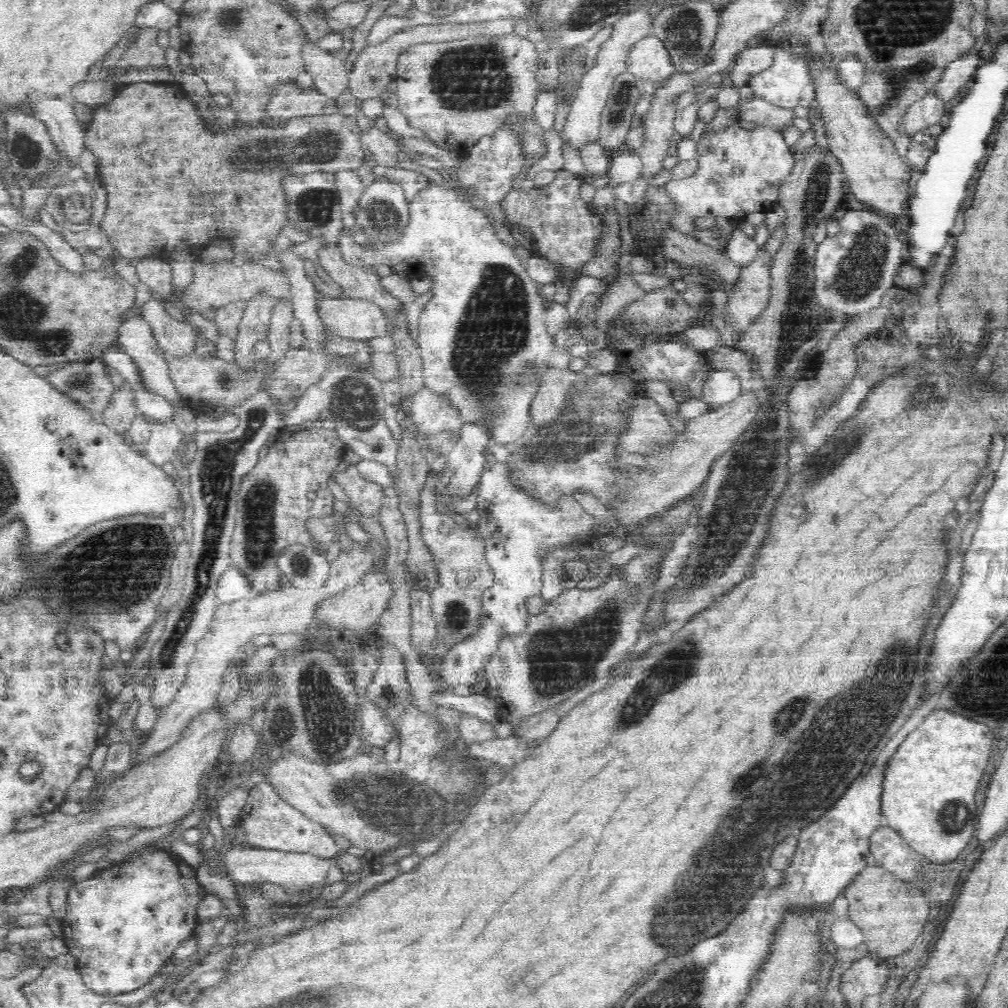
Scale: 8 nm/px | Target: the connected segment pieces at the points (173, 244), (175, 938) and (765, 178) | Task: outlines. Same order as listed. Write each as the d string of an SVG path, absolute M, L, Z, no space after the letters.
M139 82L129 84L124 90L120 90L116 94L116 98L111 102L94 108L91 122L87 125L87 130L85 131L84 145L98 159L98 176L103 185L106 186L108 194L108 206L106 206L99 229L105 231L109 241L114 245L120 256L128 259L133 257L138 259L156 257L167 260L174 251L180 251L187 247L192 249L199 248L205 246L214 238L228 239L232 231L235 231L235 236L237 236L237 239L231 242L237 259L239 257L243 258L240 252L245 252L245 254L268 252L272 250L270 249L269 241L283 240L281 230L286 225L286 201L284 201L284 193L282 193L282 187L280 187L282 177L288 173L312 173L313 171L336 173L338 170L343 169L356 171L359 167L362 167L368 157L367 152L364 150L366 144L362 142L362 133L363 131L358 127L354 116L345 116L340 112L293 118L283 127L278 127L277 129L264 127L261 124L259 127L253 128L252 131L246 131L245 134L240 135L231 134L231 130L223 133L208 133L208 130L204 129L200 117L196 115L193 105L173 83Z
M147 845L142 849L142 852L138 851L134 853L134 856L131 856L130 860L122 860L120 863L99 870L88 877L88 879L77 882L71 888L71 891L68 893L67 913L60 922L62 938L69 948L69 953L76 957L76 969L81 974L85 984L92 991L108 997L123 994L123 992L135 991L145 986L154 976L155 972L170 961L174 950L178 948L183 940L195 935L194 928L196 928L196 925L200 922L197 913L198 905L201 903L202 899L205 899L206 895L210 894L207 892L207 888L203 885L203 882L198 878L194 867L182 860L178 854L172 853L170 849L166 849L164 845L161 847Z
M737 124L721 131L704 133L697 144L698 170L690 178L672 180L667 184L674 200L681 204L681 215L676 218L675 230L686 234L700 234L696 220L693 218L706 218L707 216L724 216L732 219L742 217L754 212L770 212L778 200L778 191L782 184L789 178L796 161L790 153L790 147L785 143L784 128L774 129L761 127L760 130L747 130Z

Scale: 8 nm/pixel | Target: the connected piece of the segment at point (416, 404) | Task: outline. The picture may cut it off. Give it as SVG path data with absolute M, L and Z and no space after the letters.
M420 390L410 408L420 433L459 430L463 426L458 420L458 412L454 412L446 400L438 400L438 396L430 396L426 390Z

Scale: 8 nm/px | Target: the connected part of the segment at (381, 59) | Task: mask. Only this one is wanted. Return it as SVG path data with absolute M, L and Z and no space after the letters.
M500 19L489 23L467 25L437 25L437 26L416 26L414 28L402 29L397 34L390 36L389 39L377 46L366 46L361 53L356 56L356 59L351 66L349 75L349 87L353 95L353 99L377 100L383 92L386 92L387 84L393 80L398 58L407 50L408 47L415 46L421 43L438 43L450 41L462 37L468 37L480 33L513 33L514 21L510 19Z

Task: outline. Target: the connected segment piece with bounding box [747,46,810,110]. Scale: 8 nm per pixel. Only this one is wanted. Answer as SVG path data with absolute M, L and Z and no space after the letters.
M778 47L774 66L752 77L747 86L752 88L753 100L758 98L783 110L794 110L800 105L805 86L810 83L804 58L792 56Z

